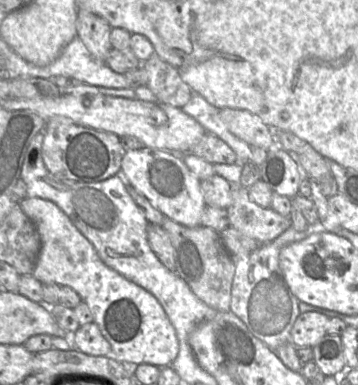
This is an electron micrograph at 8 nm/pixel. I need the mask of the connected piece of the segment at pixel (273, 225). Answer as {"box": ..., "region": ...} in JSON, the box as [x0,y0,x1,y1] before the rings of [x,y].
{"box":[227,185,291,243],"region":[[[239,185],[233,187],[232,202],[227,212],[229,226],[261,243],[275,240],[291,227],[289,217],[272,208],[260,207],[250,199],[248,189]]]}

